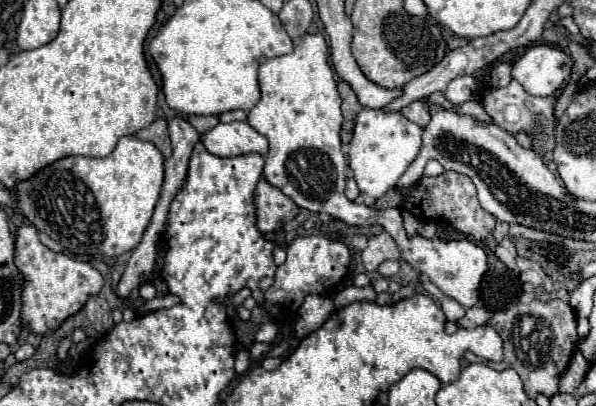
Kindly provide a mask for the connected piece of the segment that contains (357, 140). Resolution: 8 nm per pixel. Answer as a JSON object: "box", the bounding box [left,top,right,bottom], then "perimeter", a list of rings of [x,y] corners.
{"box":[349,109,423,199],"perimeter":[[[363,109],[357,115],[353,141],[349,143],[351,147],[349,167],[355,173],[359,191],[371,199],[379,199],[389,189],[393,189],[399,177],[419,155],[421,135],[423,135],[423,129],[413,121],[405,119],[401,113],[383,111],[383,109]]]}

